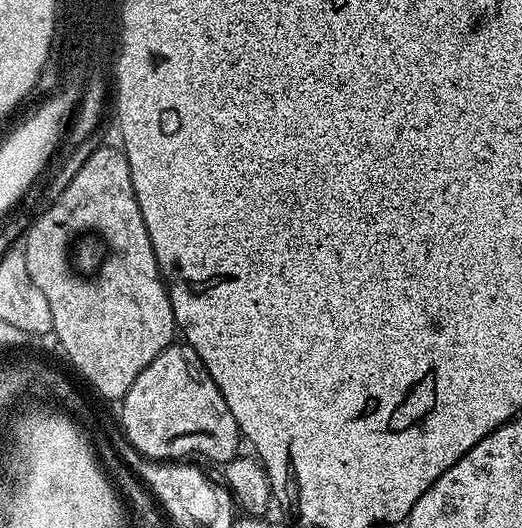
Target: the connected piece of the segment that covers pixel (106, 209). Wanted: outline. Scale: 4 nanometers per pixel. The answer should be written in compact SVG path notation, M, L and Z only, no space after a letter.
M98 147L94 150L57 201L27 229L22 241L26 268L30 270L30 279L34 279L34 287L50 303L54 337L58 340L64 337L66 351L72 353L74 368L82 370L80 377L84 381L88 380L104 397L122 399L134 379L154 363L163 349L173 344L172 336L178 333L168 286L154 259L146 223L142 223L142 211L136 202L123 149Z

